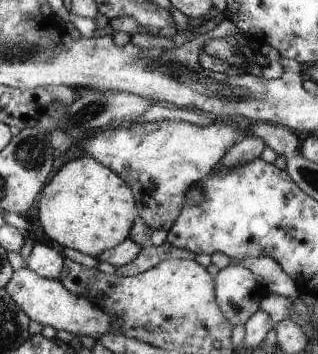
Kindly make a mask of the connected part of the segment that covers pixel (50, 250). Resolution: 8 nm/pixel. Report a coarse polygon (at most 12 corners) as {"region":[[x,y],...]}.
{"region":[[37,242],[24,266],[58,279],[65,259],[56,247]]}

